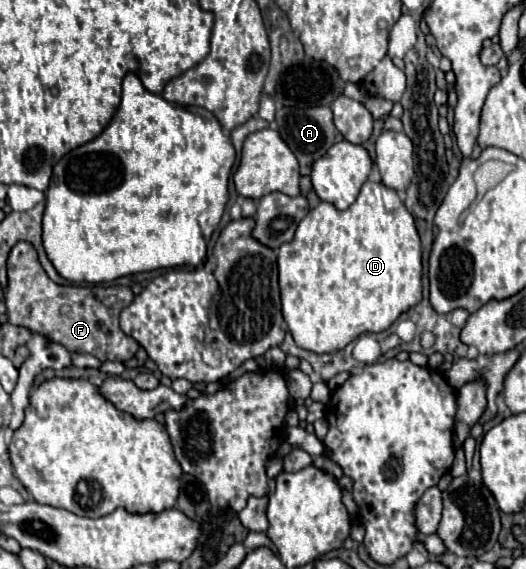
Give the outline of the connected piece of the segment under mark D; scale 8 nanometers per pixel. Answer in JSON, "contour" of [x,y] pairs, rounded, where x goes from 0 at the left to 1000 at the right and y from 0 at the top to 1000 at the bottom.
{"contour":[[[692,320],[677,355],[658,369],[639,369],[608,355],[567,394],[555,425],[529,443],[536,555],[563,605],[601,622],[631,622],[696,583],[734,580],[760,552],[802,527],[802,436],[787,383],[757,348],[753,334],[726,320]]]}

